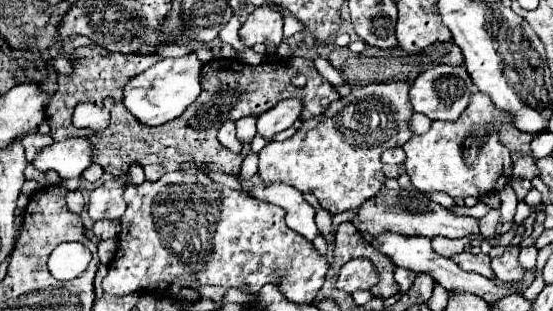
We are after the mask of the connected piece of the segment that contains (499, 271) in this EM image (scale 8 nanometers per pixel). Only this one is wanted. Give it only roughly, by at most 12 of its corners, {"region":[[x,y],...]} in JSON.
{"region":[[506,247],[491,259],[491,269],[501,283],[522,281],[518,263],[520,247]]}

